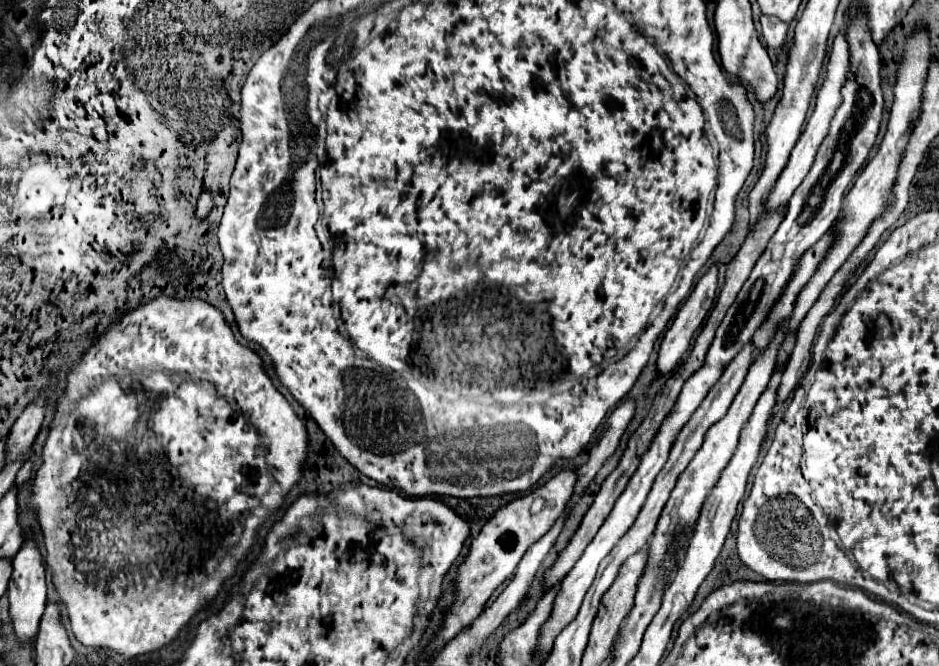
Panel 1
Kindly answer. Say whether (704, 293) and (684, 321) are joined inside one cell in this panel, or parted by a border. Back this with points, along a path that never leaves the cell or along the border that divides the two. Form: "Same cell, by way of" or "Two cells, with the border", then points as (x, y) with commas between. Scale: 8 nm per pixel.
Same cell, by way of (693, 306)

